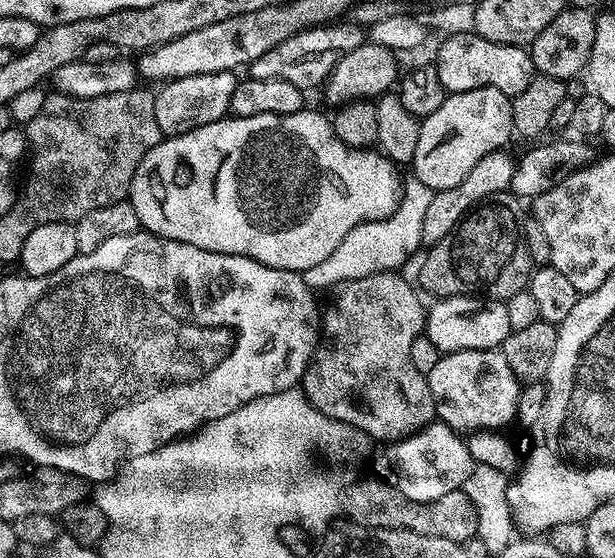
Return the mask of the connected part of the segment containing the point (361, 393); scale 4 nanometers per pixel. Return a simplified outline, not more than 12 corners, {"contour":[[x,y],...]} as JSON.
{"contour":[[395,270],[331,288],[302,390],[395,443],[437,418],[412,360],[421,292]]}

